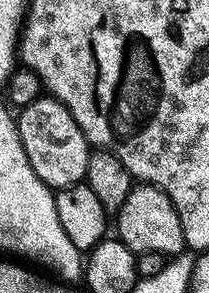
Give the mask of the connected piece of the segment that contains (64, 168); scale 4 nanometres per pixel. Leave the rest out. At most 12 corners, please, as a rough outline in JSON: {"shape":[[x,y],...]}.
{"shape":[[49,94],[17,113],[24,154],[52,190],[85,181],[92,145]]}

